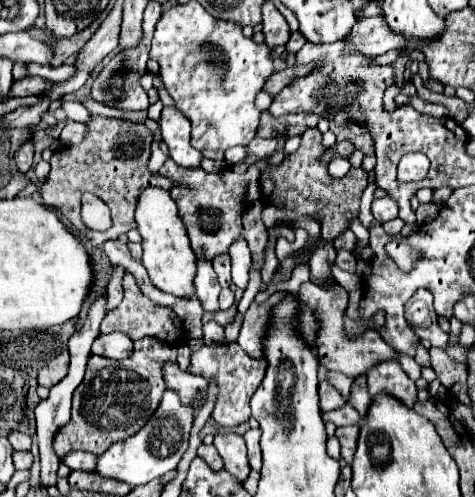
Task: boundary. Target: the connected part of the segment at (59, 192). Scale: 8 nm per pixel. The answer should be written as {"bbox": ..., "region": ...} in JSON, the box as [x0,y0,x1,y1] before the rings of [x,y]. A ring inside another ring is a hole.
{"bbox":[42,115,154,247],"region":[[[92,115],[88,137],[80,145],[62,147],[50,159],[50,175],[42,185],[42,199],[46,205],[56,207],[70,223],[74,233],[90,247],[100,247],[108,239],[118,239],[122,233],[134,229],[134,205],[144,185],[154,185],[154,173],[148,173],[148,157],[152,135],[142,123],[122,119],[108,119]],[[84,193],[94,193],[112,211],[112,227],[108,231],[90,231],[80,221],[80,199]]]}

